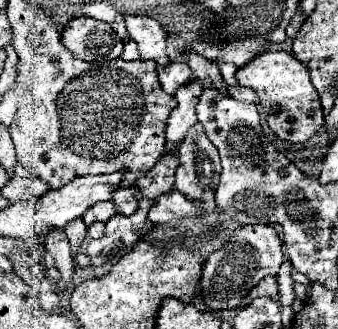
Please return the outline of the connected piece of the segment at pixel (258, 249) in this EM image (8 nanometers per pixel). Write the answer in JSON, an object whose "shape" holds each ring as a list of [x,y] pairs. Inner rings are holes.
{"shape":[[[268,224],[242,226],[232,232],[232,238],[216,252],[212,252],[204,264],[200,290],[202,300],[208,310],[228,310],[238,308],[240,300],[264,278],[276,276],[280,264],[284,262],[282,240],[276,230]]]}

